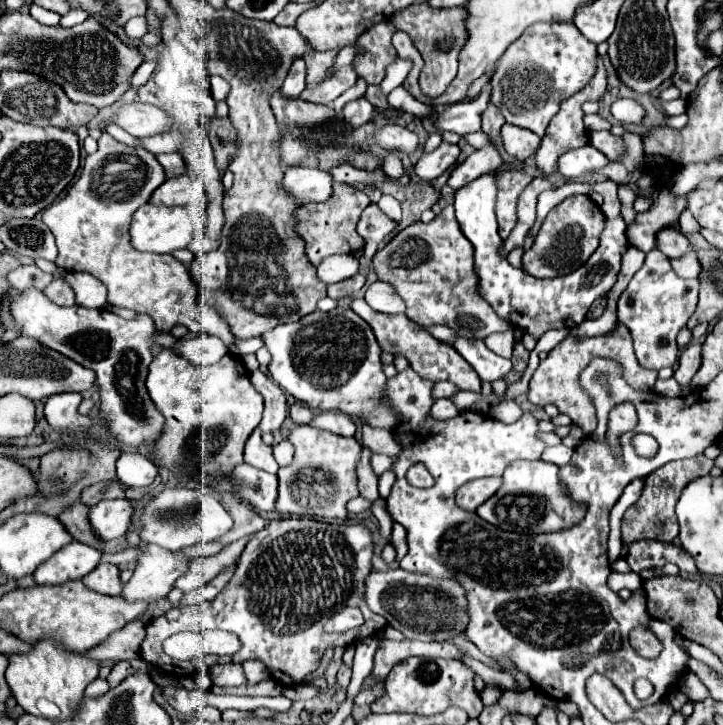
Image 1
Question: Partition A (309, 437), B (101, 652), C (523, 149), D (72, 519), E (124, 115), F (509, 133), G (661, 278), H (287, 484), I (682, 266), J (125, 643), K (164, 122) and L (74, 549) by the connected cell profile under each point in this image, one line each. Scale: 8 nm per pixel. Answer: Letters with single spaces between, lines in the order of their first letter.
A H
B J
C F
D
E K
G
I
L

